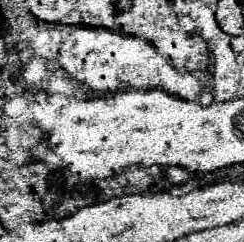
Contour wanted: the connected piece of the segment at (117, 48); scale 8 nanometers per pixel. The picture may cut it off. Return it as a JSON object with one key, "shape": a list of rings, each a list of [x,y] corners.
{"shape":[[[67,25],[67,27],[71,27],[71,31],[61,43],[57,57],[51,61],[41,59],[45,65],[43,80],[48,80],[48,74],[52,71],[62,70],[95,91],[121,91],[127,87],[133,89],[159,87],[167,93],[175,93],[183,97],[185,101],[195,101],[195,97],[199,95],[197,77],[171,67],[169,61],[149,41],[113,29],[105,29],[105,27],[81,25]]]}

